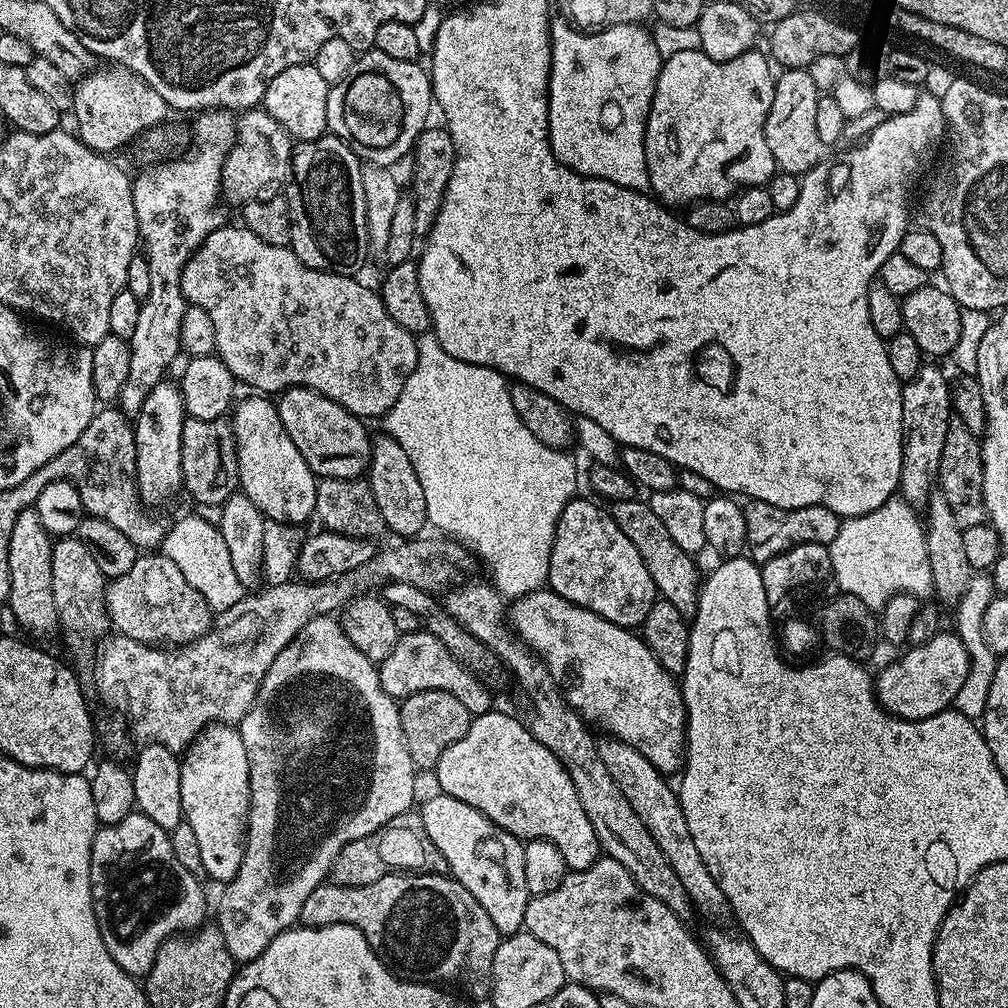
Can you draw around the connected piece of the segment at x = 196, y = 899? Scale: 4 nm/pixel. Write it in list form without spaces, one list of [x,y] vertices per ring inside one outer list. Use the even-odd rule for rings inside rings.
[[[139,810],[122,818],[122,822],[97,827],[90,854],[92,905],[102,942],[126,974],[147,976],[158,950],[171,936],[205,923],[208,900],[200,879],[178,862],[170,832]]]

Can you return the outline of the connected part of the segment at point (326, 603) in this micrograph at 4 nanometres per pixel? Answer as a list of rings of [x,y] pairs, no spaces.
[[[408,538],[408,539],[405,539],[403,542],[397,543],[397,544],[400,544],[397,546],[397,548],[388,548],[385,550],[385,552],[384,552],[384,549],[377,551],[376,556],[374,558],[370,558],[370,562],[366,562],[366,566],[358,566],[358,570],[354,570],[353,572],[347,572],[344,576],[337,576],[335,580],[322,580],[319,582],[299,582],[300,584],[296,584],[297,582],[289,582],[286,584],[274,584],[271,586],[261,587],[259,590],[256,590],[256,591],[261,590],[261,592],[256,592],[253,594],[253,596],[252,596],[252,593],[246,594],[238,602],[234,602],[234,606],[230,606],[226,611],[219,613],[219,615],[217,615],[215,619],[213,619],[212,626],[211,628],[208,629],[208,633],[206,633],[206,635],[204,636],[199,636],[199,638],[197,638],[197,640],[193,640],[191,644],[182,644],[179,646],[157,646],[154,644],[140,644],[134,638],[126,638],[125,636],[122,636],[119,634],[109,635],[107,639],[105,639],[103,643],[99,645],[99,647],[101,646],[101,648],[98,649],[96,652],[96,688],[98,691],[101,692],[102,695],[105,696],[106,699],[113,700],[114,703],[121,704],[121,706],[124,707],[125,714],[123,713],[123,715],[126,717],[127,727],[130,729],[131,735],[135,737],[137,741],[143,742],[144,744],[161,744],[162,746],[168,748],[170,751],[174,752],[175,754],[183,753],[184,749],[187,748],[189,744],[191,744],[195,736],[197,736],[198,733],[200,733],[204,728],[210,727],[210,725],[212,724],[231,724],[233,726],[239,725],[241,718],[243,718],[243,716],[246,715],[246,713],[249,712],[250,709],[252,709],[252,704],[256,700],[257,694],[259,694],[260,692],[260,683],[262,683],[262,681],[264,680],[264,676],[270,670],[270,666],[274,666],[274,658],[278,658],[278,654],[282,654],[282,650],[284,649],[284,647],[286,647],[286,645],[288,645],[288,643],[295,636],[297,636],[297,634],[302,630],[302,626],[306,626],[306,622],[310,622],[311,620],[313,620],[314,618],[318,618],[319,616],[333,615],[333,613],[335,613],[337,610],[343,609],[345,604],[349,604],[350,601],[356,599],[357,596],[367,593],[369,591],[368,586],[370,584],[377,584],[377,586],[383,586],[383,585],[389,584],[389,582],[393,580],[394,582],[410,582],[410,586],[418,586],[419,588],[431,589],[433,587],[432,580],[446,579],[448,576],[448,571],[450,571],[451,568],[456,568],[459,566],[459,564],[461,564],[461,566],[464,568],[468,568],[471,566],[471,564],[474,564],[473,557],[470,555],[468,549],[465,548],[464,545],[456,543],[455,540],[451,538],[436,538],[440,540],[424,540],[424,539],[425,538]]]

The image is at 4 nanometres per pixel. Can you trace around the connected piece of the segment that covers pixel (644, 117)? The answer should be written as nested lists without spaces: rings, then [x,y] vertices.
[[[556,18],[551,21],[550,27],[552,30],[552,65],[548,79],[548,140],[552,144],[554,158],[558,158],[560,164],[574,170],[579,176],[614,182],[623,188],[647,193],[650,185],[648,183],[648,167],[646,166],[646,150],[644,149],[644,123],[648,120],[648,111],[652,105],[662,63],[662,55],[660,56],[660,48],[656,45],[655,38],[640,24],[619,24],[603,30],[581,30],[573,28],[563,18]]]

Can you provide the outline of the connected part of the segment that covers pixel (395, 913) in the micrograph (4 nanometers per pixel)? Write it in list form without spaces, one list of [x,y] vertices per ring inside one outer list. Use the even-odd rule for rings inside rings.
[[[393,874],[370,882],[370,886],[319,884],[306,902],[302,902],[299,923],[305,928],[321,928],[331,924],[349,924],[364,935],[368,945],[397,976],[417,984],[449,986],[456,984],[476,1000],[487,1001],[492,990],[494,954],[502,939],[490,922],[490,914],[478,906],[474,894],[448,874]]]

